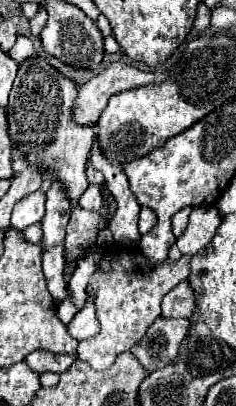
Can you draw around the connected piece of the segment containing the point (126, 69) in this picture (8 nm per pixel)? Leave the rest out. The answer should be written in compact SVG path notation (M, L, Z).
M112 62L104 72L94 76L78 90L78 96L74 102L74 122L80 122L80 126L90 126L90 124L96 126L96 120L100 118L112 94L162 82L166 80L166 76L168 72L148 74L124 62Z

